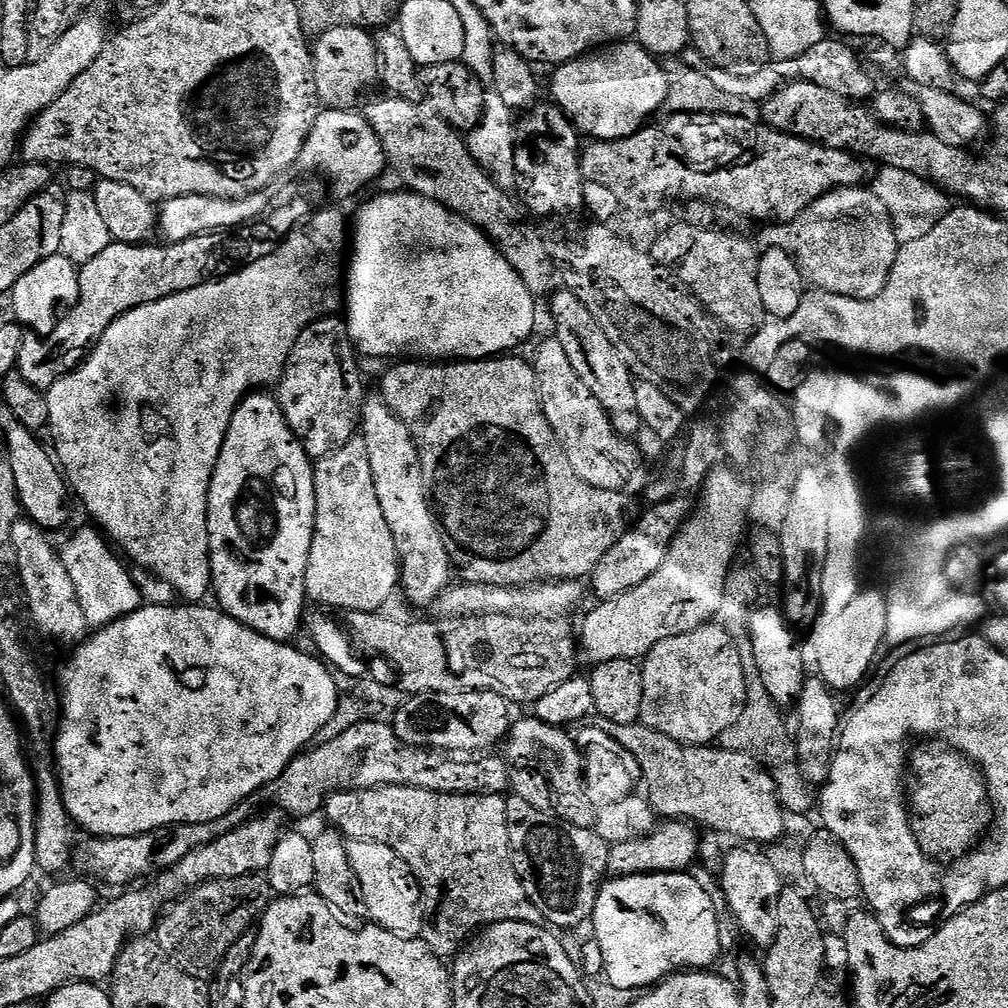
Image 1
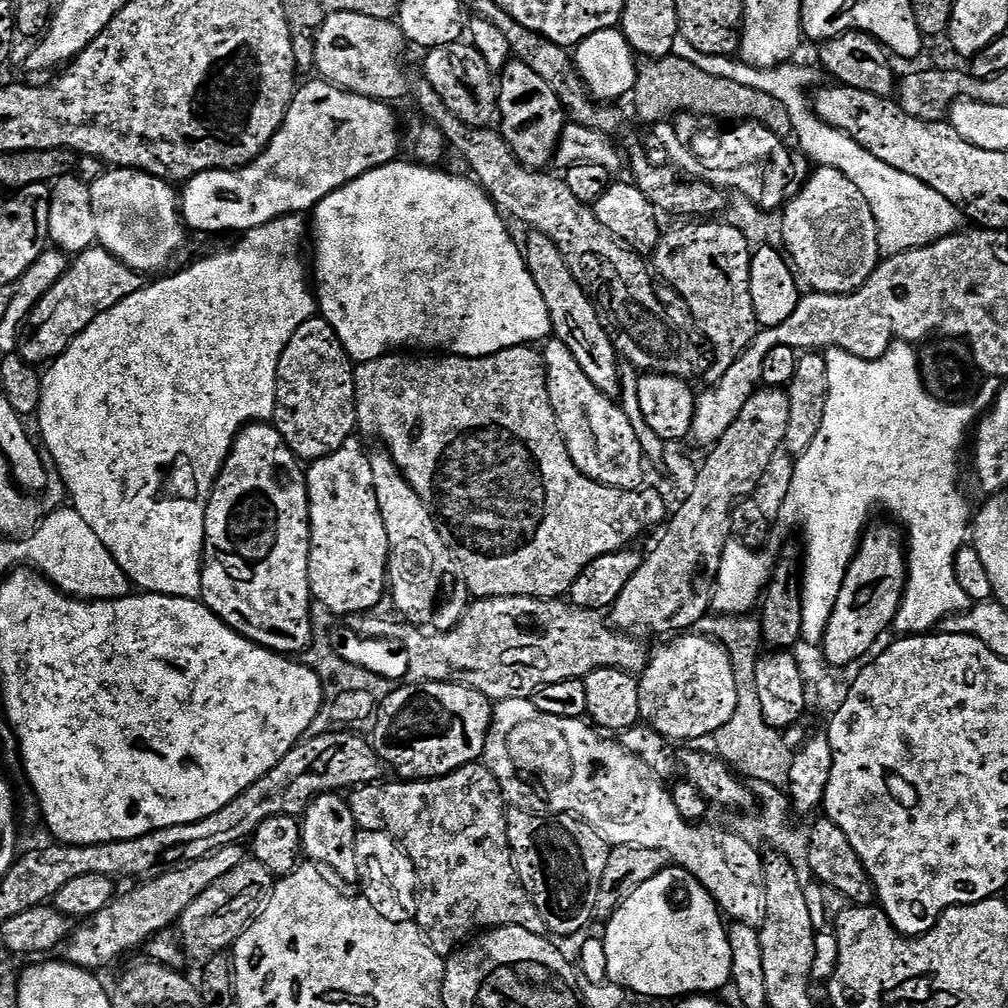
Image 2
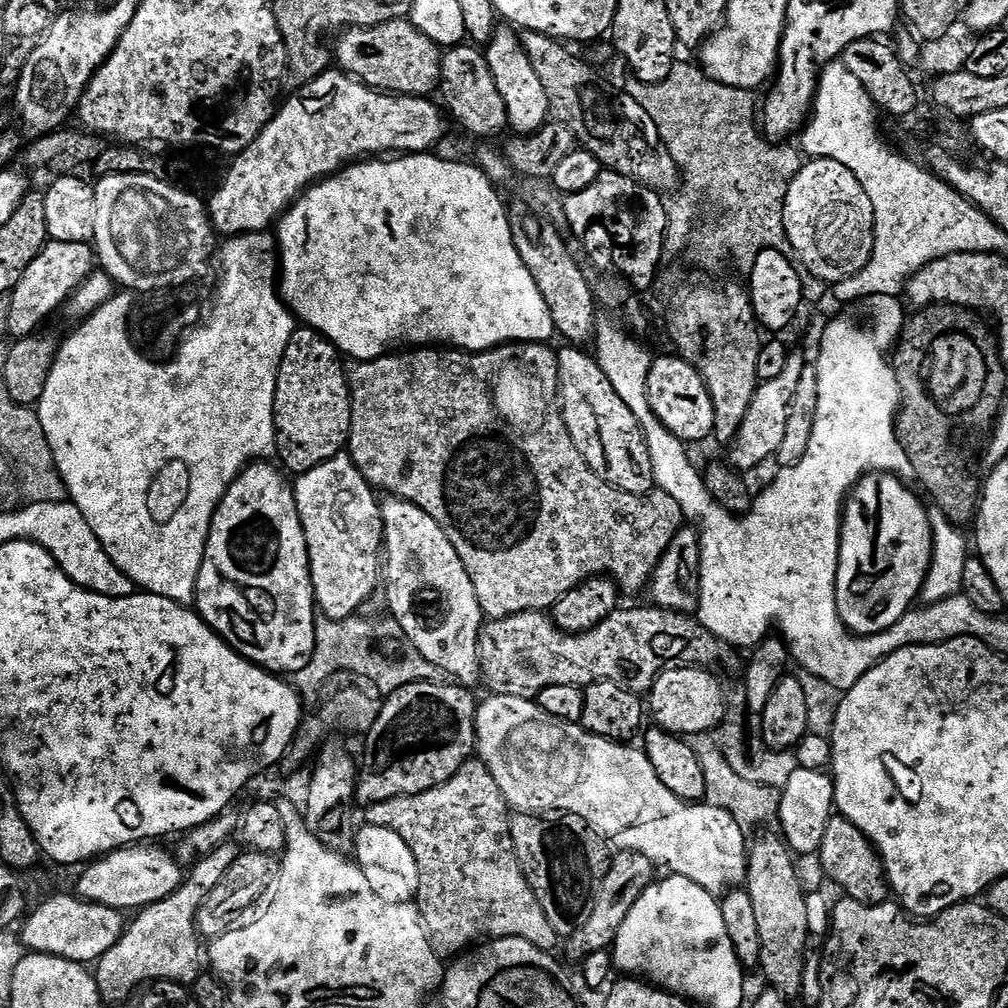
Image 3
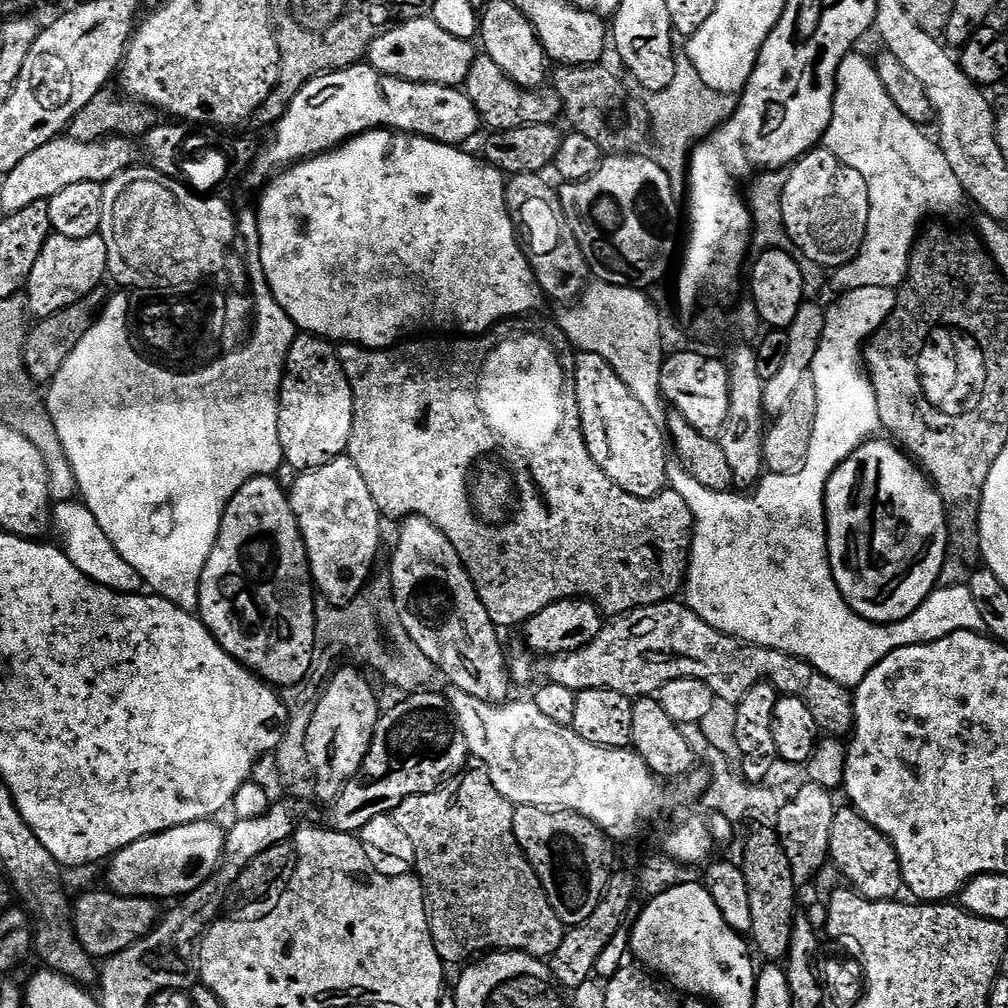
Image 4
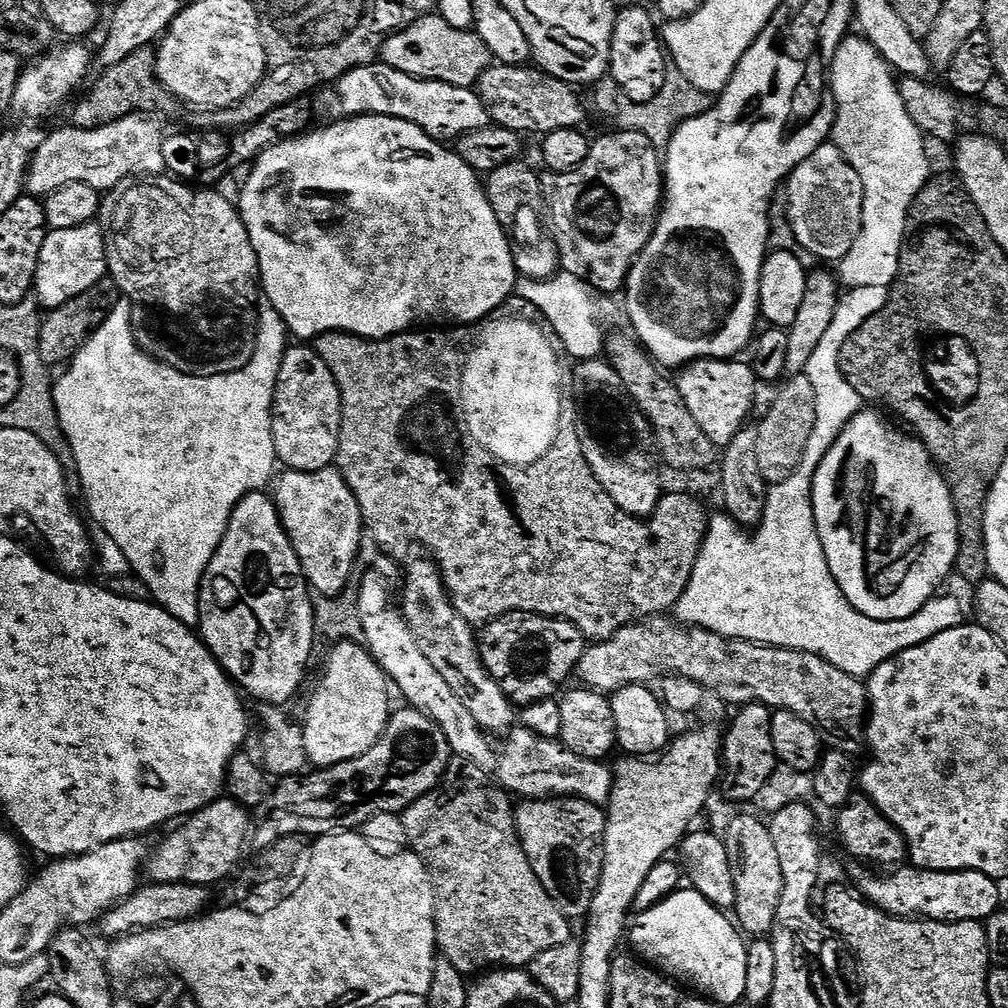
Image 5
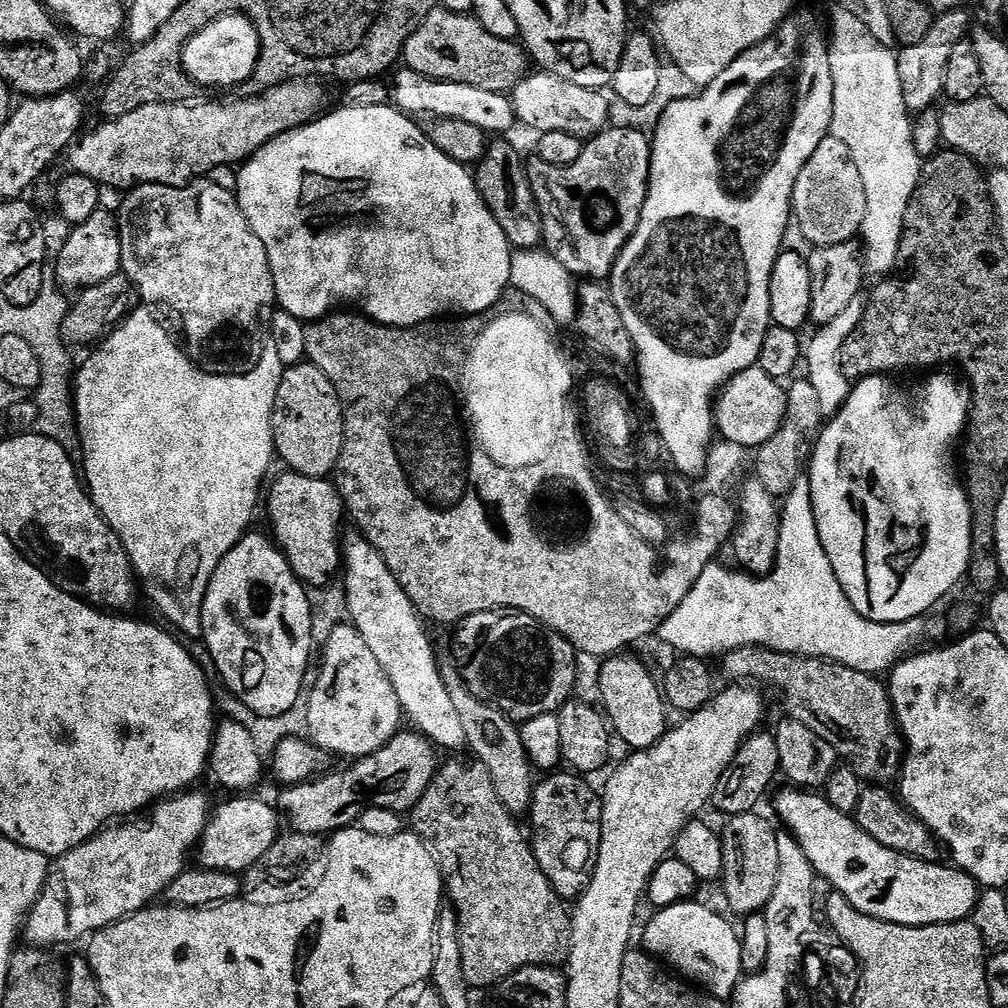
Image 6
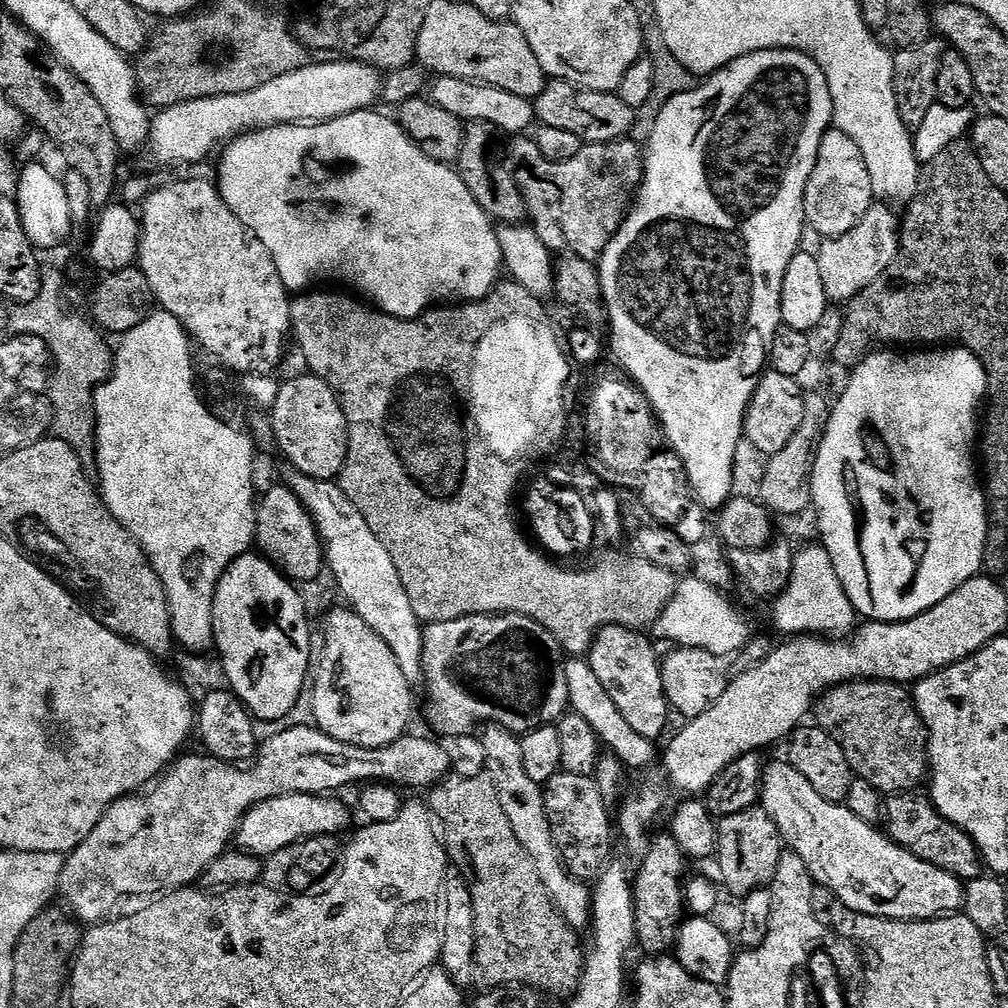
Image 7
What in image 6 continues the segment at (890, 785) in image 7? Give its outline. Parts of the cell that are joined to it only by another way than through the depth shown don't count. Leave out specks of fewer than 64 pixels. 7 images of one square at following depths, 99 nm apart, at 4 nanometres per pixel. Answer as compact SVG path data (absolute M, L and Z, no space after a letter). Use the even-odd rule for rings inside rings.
M753 646L739 648L723 657L724 672L732 682L751 682L753 685L765 684L780 695L784 708L791 719L802 722L802 726L810 726L818 738L826 738L830 746L834 746L837 757L851 768L861 781L871 782L876 786L884 786L899 777L906 757L904 734L900 731L896 719L896 709L892 706L892 693L883 679L871 672L854 670L845 664L833 664L831 660L789 656L786 652L775 652L772 648Z

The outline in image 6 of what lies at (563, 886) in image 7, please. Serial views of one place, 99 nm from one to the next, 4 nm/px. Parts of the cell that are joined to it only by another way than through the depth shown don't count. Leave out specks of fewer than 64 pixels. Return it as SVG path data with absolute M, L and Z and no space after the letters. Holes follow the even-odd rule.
M459 671L444 676L445 686L448 687L451 701L454 702L458 715L462 718L462 730L466 730L468 739L467 747L477 761L490 770L490 776L494 778L494 788L498 790L498 796L502 798L502 804L512 815L520 818L532 807L532 789L534 787L534 769L528 761L526 746L522 746L519 727L508 716L503 716L493 704L480 700L464 685L464 680Z

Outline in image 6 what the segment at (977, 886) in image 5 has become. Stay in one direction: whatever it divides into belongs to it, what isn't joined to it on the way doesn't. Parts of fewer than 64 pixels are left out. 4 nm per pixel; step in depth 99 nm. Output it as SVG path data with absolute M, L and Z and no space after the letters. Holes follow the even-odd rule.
M795 786L789 792L775 793L776 812L787 831L802 846L806 858L821 881L848 899L850 906L882 922L902 926L953 924L971 917L980 900L981 885L969 872L955 866L943 868L940 862L916 860L882 846L858 827L847 812L839 812L812 790Z

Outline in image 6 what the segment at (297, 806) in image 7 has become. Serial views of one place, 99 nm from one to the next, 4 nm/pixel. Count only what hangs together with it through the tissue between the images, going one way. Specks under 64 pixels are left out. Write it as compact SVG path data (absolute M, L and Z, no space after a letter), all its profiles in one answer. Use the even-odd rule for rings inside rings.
M232 798L229 804L224 804L220 809L213 811L208 819L208 826L200 843L198 845L198 856L200 852L199 867L209 868L210 870L222 870L223 872L235 872L243 874L248 872L254 866L254 862L258 862L258 858L262 858L262 854L266 854L266 850L270 850L270 846L274 846L274 842L280 839L282 835L282 816L275 807L272 808L264 800L248 800L252 798Z

